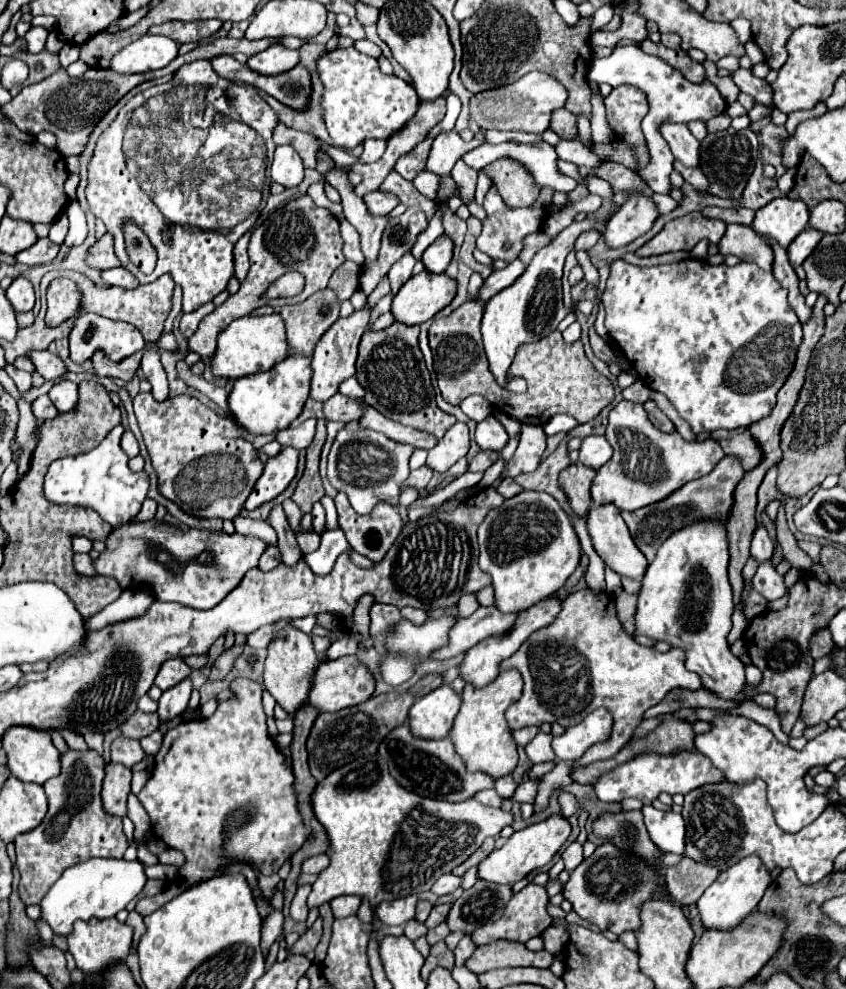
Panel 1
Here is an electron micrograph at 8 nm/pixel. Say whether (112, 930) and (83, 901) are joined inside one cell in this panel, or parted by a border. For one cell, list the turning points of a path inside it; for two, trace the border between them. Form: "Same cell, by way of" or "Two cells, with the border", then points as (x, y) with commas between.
Two cells, with the border (67, 937), (73, 932), (74, 924), (78, 920), (92, 922), (94, 918), (98, 920), (103, 920), (110, 919), (111, 917), (116, 917)

